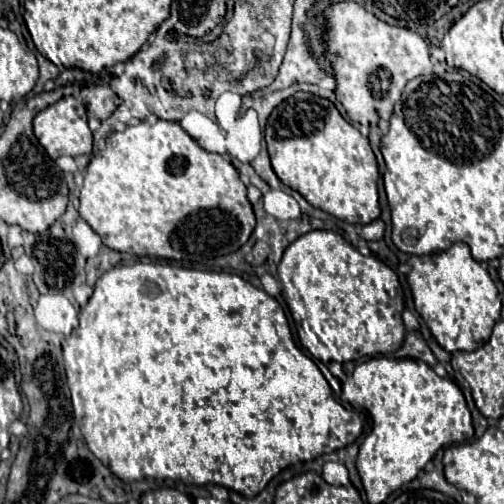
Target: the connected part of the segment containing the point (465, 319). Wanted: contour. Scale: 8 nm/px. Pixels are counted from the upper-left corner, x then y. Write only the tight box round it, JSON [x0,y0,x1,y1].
[407,243,501,353]

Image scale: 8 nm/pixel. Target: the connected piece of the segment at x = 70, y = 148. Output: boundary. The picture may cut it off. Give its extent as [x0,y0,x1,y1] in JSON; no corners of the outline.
[33,97,93,161]

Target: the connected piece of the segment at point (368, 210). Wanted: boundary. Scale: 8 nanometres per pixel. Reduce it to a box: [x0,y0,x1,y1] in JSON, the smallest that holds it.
[265,93,379,225]

